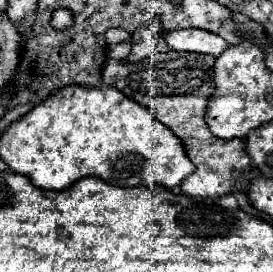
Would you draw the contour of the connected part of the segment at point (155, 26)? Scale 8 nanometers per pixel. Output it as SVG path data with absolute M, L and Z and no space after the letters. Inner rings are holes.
M152 21L150 27L136 31L136 35L132 35L130 55L124 61L140 61L140 59L150 57L156 51L158 29L160 29L160 21Z

